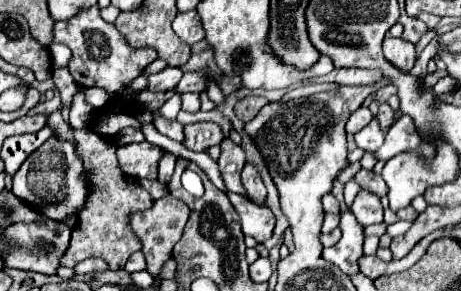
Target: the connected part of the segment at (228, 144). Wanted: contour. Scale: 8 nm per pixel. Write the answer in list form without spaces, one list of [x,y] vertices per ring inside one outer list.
[[[224,137],[220,147],[222,147],[222,153],[220,153],[220,159],[218,159],[218,167],[220,167],[220,173],[222,173],[222,179],[224,179],[226,187],[230,191],[238,193],[238,195],[248,197],[248,193],[246,193],[246,189],[242,187],[242,181],[240,181],[240,171],[246,163],[244,149],[234,145],[230,137]]]

